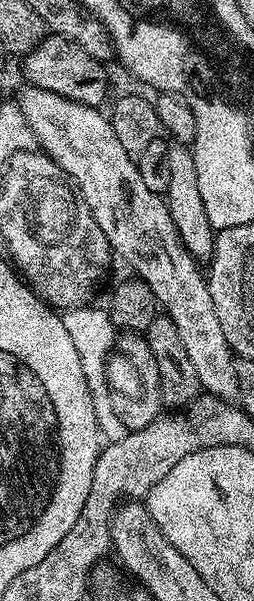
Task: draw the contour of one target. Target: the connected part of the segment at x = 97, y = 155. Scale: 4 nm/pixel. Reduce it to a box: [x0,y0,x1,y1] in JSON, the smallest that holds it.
[16,85,238,400]

